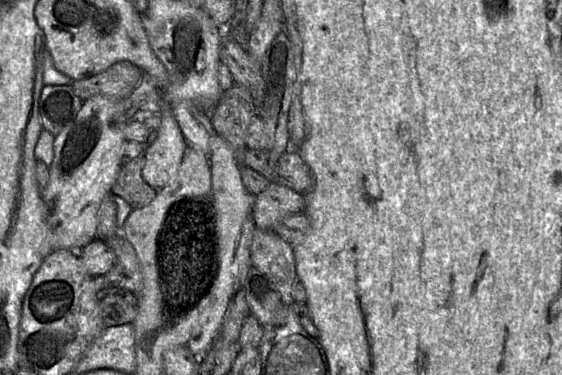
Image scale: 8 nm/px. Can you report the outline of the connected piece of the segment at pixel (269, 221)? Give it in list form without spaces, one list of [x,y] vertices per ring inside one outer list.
[[[271,182],[267,190],[254,197],[252,218],[256,227],[273,230],[286,216],[304,213],[305,206],[304,195]]]

